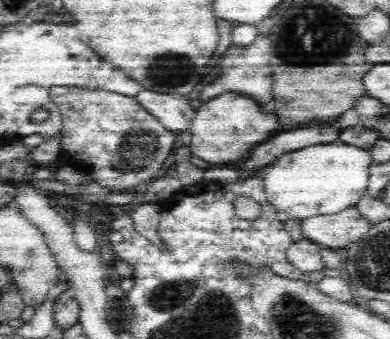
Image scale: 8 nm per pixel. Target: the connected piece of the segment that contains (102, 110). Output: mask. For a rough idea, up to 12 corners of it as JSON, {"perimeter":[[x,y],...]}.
{"perimeter":[[53,88],[61,150],[108,192],[161,176],[175,136],[135,98]]}

